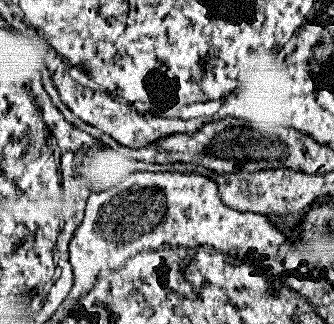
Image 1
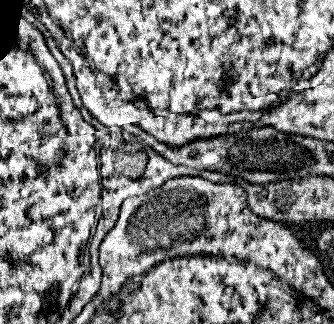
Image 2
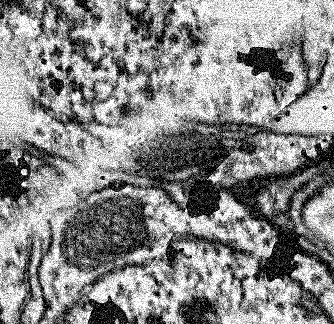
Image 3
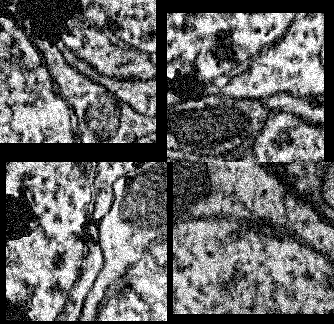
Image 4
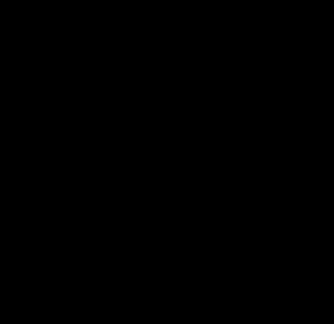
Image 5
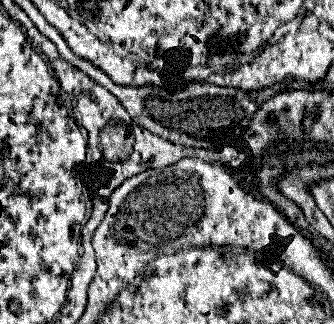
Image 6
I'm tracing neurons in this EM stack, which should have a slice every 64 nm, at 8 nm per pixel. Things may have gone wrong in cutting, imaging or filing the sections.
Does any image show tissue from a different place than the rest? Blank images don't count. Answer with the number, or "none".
none

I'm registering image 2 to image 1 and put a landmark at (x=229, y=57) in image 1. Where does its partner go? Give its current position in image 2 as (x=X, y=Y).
(x=254, y=74)

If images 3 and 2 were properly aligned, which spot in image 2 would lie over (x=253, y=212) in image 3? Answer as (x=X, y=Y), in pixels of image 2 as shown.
(x=297, y=245)

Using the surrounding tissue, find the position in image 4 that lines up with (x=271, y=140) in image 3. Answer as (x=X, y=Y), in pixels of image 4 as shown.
(x=299, y=140)

